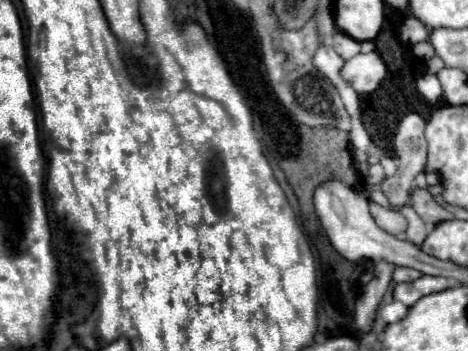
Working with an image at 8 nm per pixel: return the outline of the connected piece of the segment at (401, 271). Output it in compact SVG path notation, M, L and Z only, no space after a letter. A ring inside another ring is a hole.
M396 267L396 269L394 269L394 281L396 281L396 283L414 281L414 279L418 279L418 277L422 277L422 273L416 271L416 269L408 269L408 267Z

